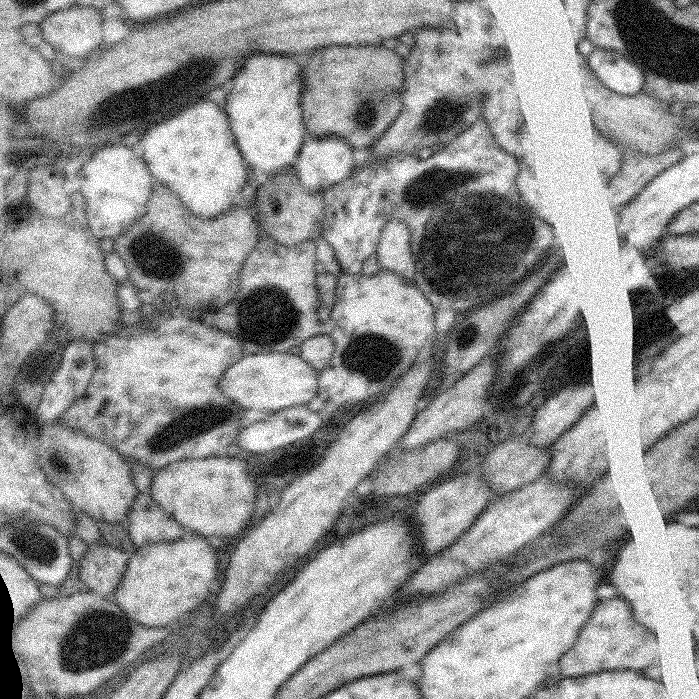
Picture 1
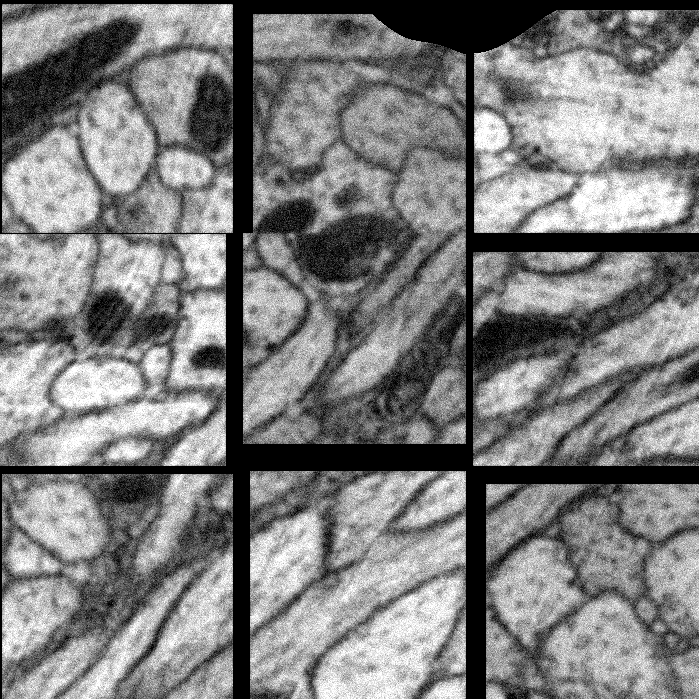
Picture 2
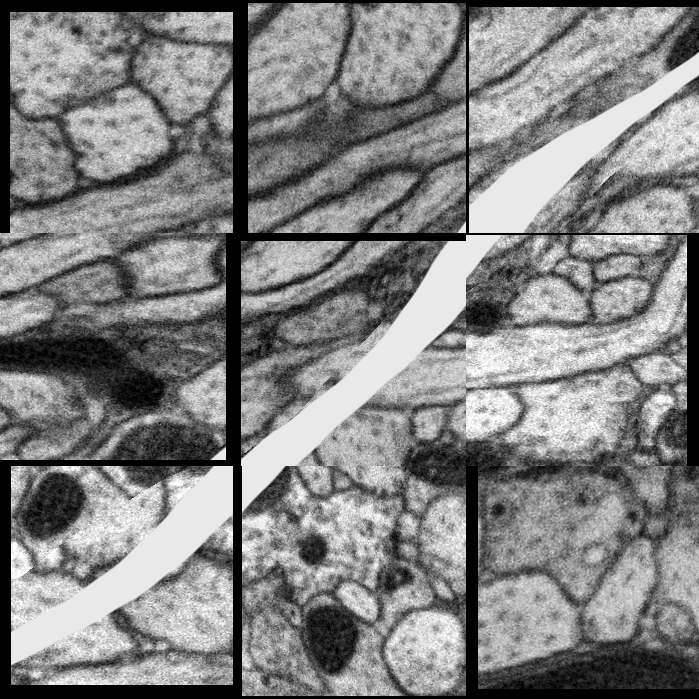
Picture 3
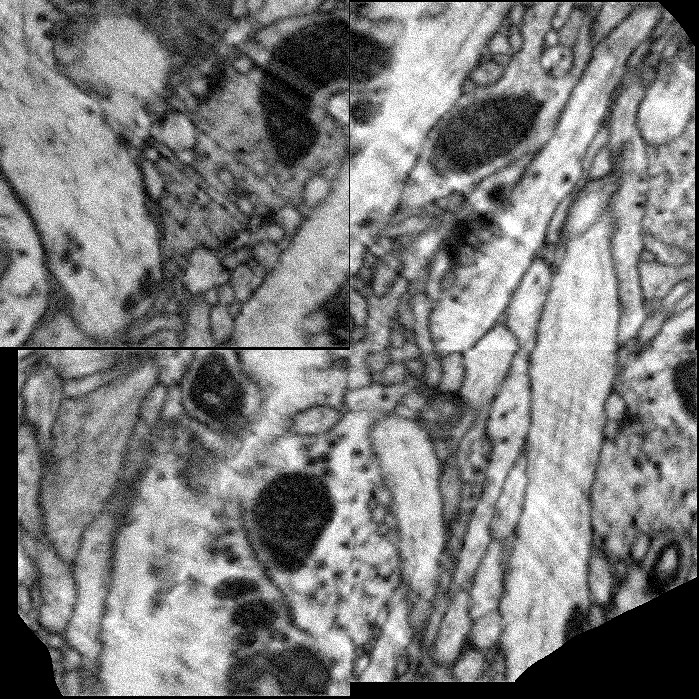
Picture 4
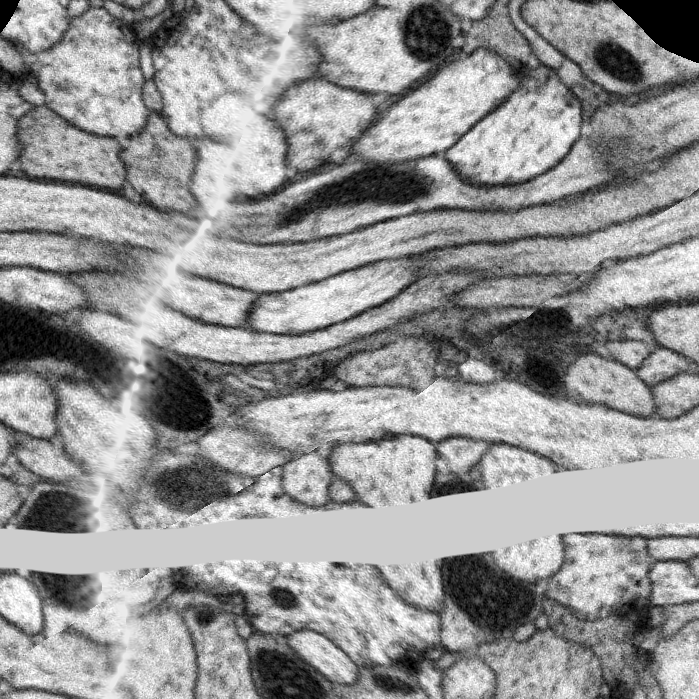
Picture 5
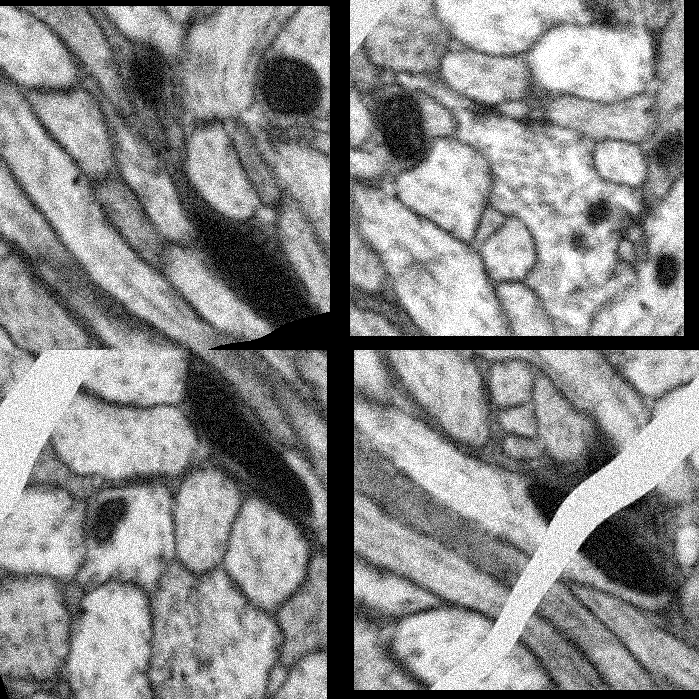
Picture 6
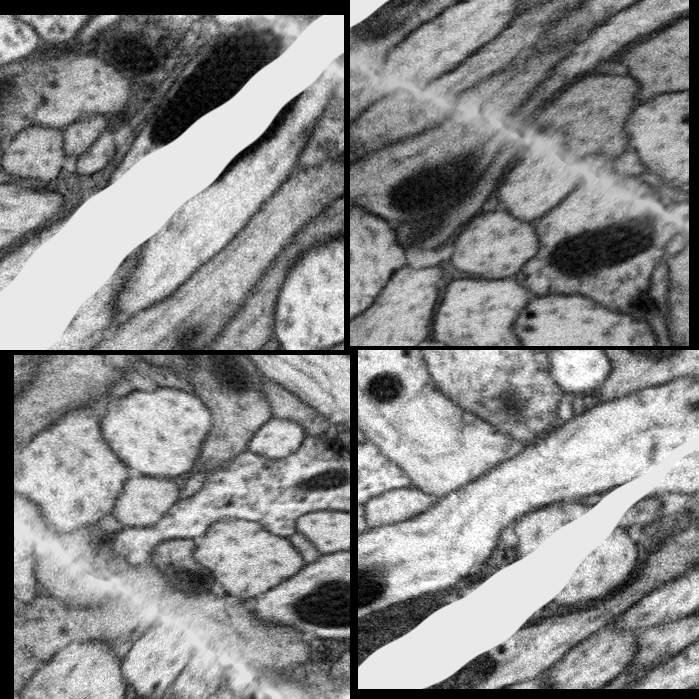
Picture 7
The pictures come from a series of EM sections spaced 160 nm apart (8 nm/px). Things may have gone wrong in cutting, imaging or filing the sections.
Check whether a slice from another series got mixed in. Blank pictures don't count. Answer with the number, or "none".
4

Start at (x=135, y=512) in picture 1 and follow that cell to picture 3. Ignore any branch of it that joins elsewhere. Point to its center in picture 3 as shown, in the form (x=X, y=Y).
(x=577, y=271)

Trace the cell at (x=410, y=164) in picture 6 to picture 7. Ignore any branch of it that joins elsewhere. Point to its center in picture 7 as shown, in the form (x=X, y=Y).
(x=175, y=556)

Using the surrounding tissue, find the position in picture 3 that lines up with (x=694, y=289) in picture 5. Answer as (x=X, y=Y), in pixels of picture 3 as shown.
(x=631, y=190)

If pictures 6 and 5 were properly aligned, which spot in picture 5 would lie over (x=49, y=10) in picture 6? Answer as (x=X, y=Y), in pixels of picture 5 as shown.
(x=284, y=354)

